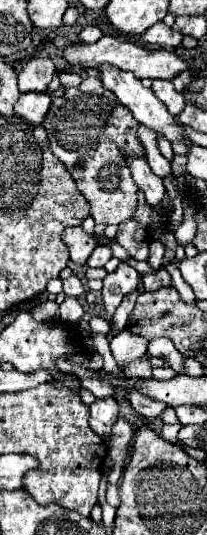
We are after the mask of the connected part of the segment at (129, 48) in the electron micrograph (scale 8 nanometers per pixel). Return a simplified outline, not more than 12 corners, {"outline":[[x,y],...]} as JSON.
{"outline":[[104,36],[74,44],[64,60],[112,64],[144,78],[172,80],[190,68],[172,50],[146,50]]}

